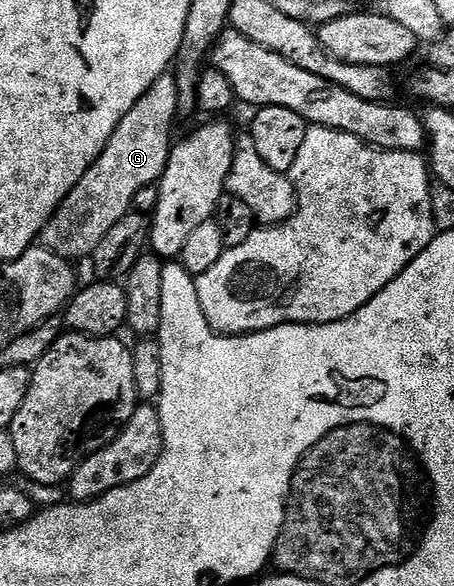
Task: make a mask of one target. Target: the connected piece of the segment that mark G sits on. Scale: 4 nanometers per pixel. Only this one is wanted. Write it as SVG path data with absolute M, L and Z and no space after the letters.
M165 73L158 77L158 81L154 81L154 85L150 85L150 89L146 89L146 93L134 105L134 109L130 109L130 113L122 117L104 152L96 158L92 168L82 177L82 181L74 185L74 189L64 198L52 220L44 226L43 246L69 261L77 261L76 259L82 258L83 255L84 258L91 256L92 251L98 249L98 241L102 241L102 237L106 237L106 233L110 233L110 229L114 229L114 225L118 225L118 221L122 221L122 217L132 211L132 202L138 189L155 184L163 175L168 164L168 155L174 146L172 118L178 115L179 108L178 85L171 74Z

